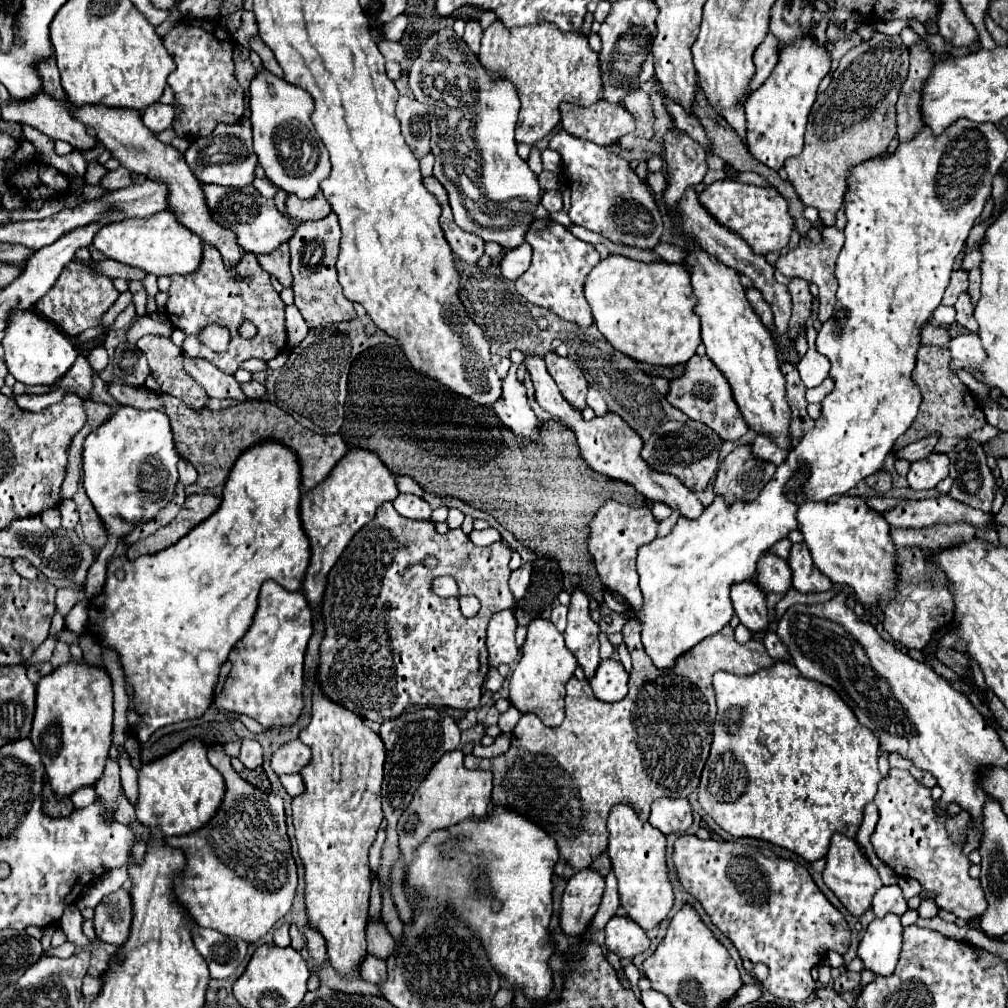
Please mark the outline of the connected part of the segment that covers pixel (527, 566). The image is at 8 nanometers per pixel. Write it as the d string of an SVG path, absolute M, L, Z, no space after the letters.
M523 563L519 569L515 569L511 573L511 579L509 579L509 587L515 595L515 599L519 601L525 591L527 591L527 585L529 585L529 577L531 577L531 569L533 569L533 563Z

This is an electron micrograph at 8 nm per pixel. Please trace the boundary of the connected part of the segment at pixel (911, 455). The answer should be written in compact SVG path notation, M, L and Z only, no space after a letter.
M935 433L935 435L931 435L931 437L925 437L925 439L919 439L919 441L907 445L905 449L901 449L901 451L895 453L895 455L897 455L897 457L903 457L903 459L907 459L907 461L913 463L913 461L917 461L917 459L921 459L921 457L927 457L927 455L935 449L937 441L939 441L939 433Z

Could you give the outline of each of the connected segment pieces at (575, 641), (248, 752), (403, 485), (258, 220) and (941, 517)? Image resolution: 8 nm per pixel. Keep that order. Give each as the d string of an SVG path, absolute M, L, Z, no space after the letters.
M575 589L569 603L569 619L565 629L565 645L577 657L587 679L599 665L599 633L601 627L591 619L589 597L585 591Z
M243 739L239 759L247 769L255 769L263 763L263 747L257 739Z
M397 475L397 487L401 493L415 493L415 495L423 495L421 485L409 477L409 475Z
M201 185L201 189L205 193L205 201L213 221L223 225L225 229L231 229L235 233L237 243L245 251L251 251L255 255L271 253L275 247L289 241L289 237L293 235L295 227L291 219L279 213L273 199L265 199L255 187L235 189L235 187L221 187L221 185Z
M949 495L925 501L905 501L895 509L883 513L883 517L893 527L915 527L915 529L937 523L957 523L957 521L971 521L975 527L993 523L987 513L967 507L951 499Z

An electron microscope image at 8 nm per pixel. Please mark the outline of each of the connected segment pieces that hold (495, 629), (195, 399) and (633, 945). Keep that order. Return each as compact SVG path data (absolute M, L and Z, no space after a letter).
M511 609L499 611L491 617L487 627L487 651L491 667L499 667L501 663L513 663L519 655L519 647L515 645L515 613Z
M147 335L137 341L137 347L147 355L155 381L165 393L179 397L191 409L203 409L207 393L183 371L183 351L169 337Z
M611 917L605 925L605 945L619 957L635 957L649 947L647 933L629 917Z

